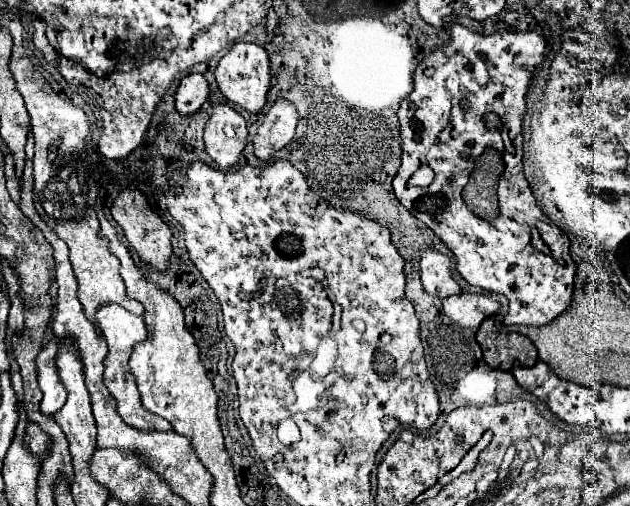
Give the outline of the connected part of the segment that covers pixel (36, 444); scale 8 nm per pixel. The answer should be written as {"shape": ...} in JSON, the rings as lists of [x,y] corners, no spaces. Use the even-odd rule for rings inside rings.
{"shape":[[[29,421],[27,423],[27,431],[25,431],[25,441],[27,441],[27,445],[29,445],[29,449],[35,453],[35,455],[39,455],[41,459],[47,455],[47,445],[49,445],[49,437],[47,437],[47,433],[43,433],[41,429],[39,429],[39,425],[37,423],[33,423],[33,421]]]}

